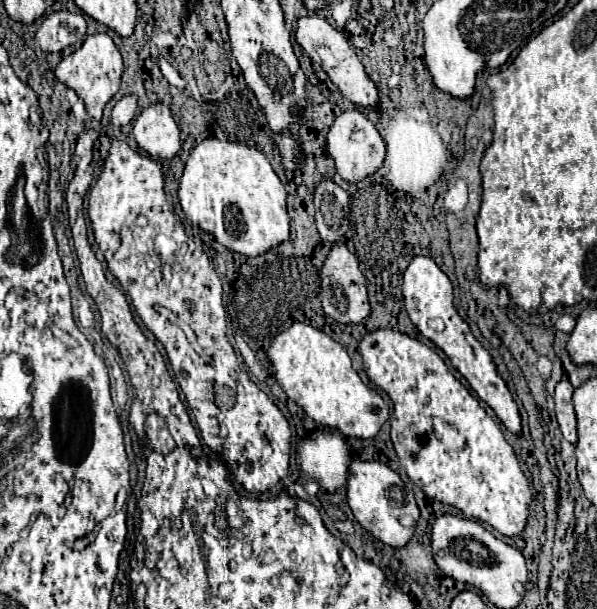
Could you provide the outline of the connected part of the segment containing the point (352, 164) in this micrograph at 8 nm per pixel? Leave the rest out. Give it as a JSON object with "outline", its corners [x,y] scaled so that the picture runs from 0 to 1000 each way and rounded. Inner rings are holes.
{"outline":[[[605,177],[578,181],[561,190],[561,200],[548,217],[548,246],[561,263],[564,282],[581,299],[601,299],[618,286],[631,282],[645,259],[645,233],[635,223],[628,204],[615,194],[615,187]]]}

